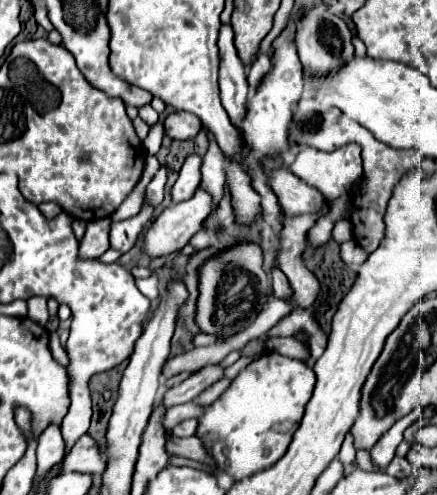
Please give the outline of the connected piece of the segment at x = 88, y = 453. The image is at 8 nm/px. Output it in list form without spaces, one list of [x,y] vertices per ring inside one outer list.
[[[84,435],[76,445],[64,455],[60,463],[60,473],[88,473],[88,475],[100,475],[104,471],[106,455],[98,451],[98,445],[92,437]]]

